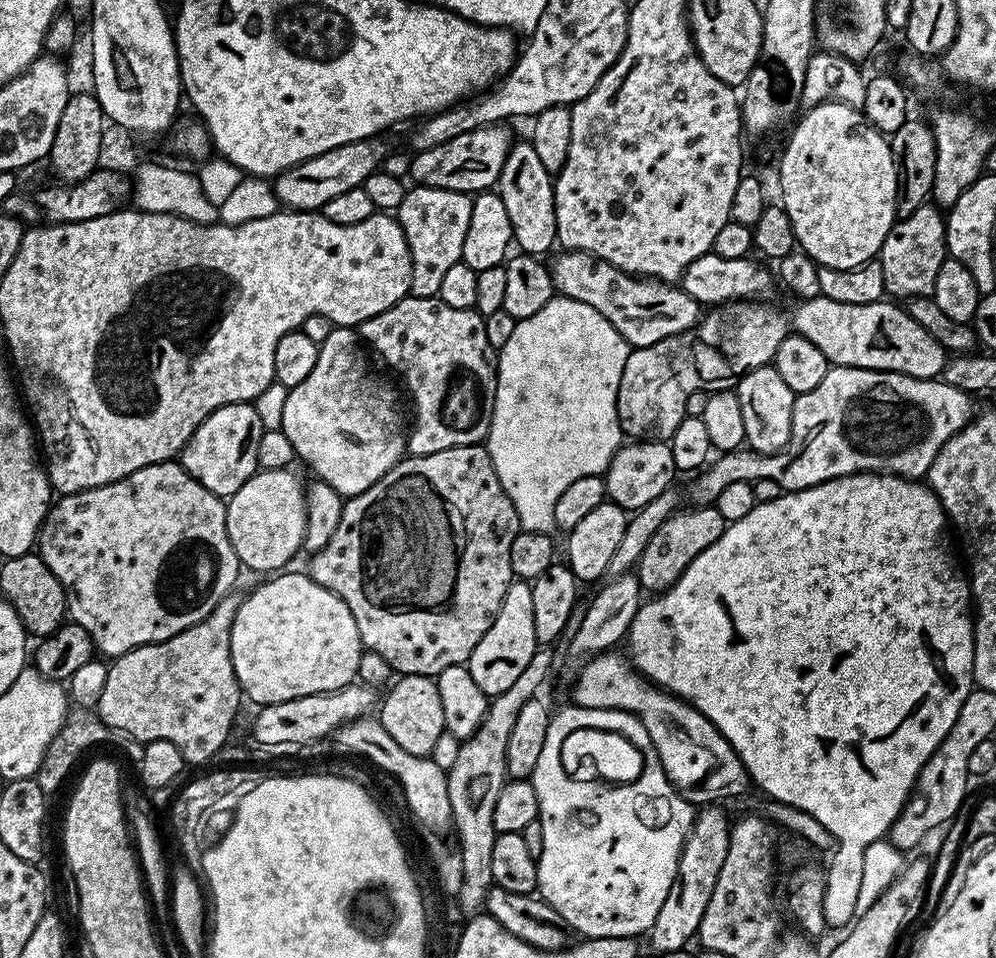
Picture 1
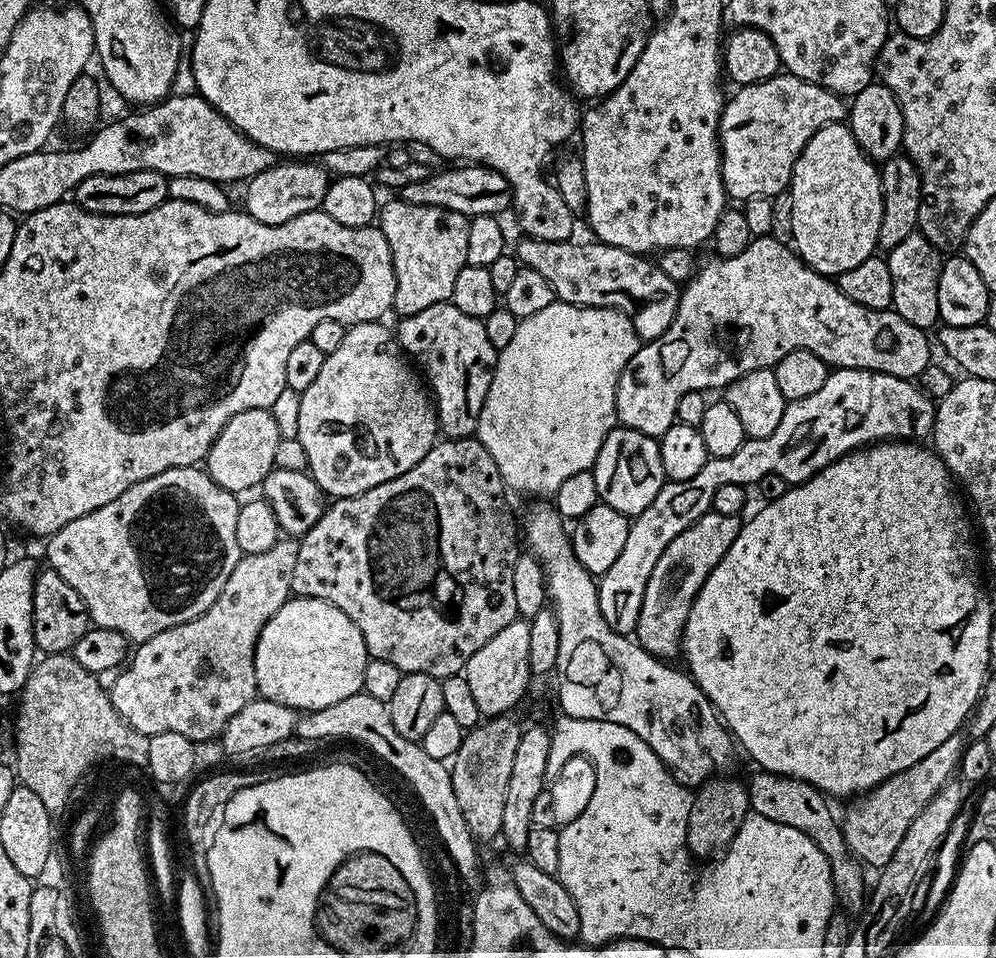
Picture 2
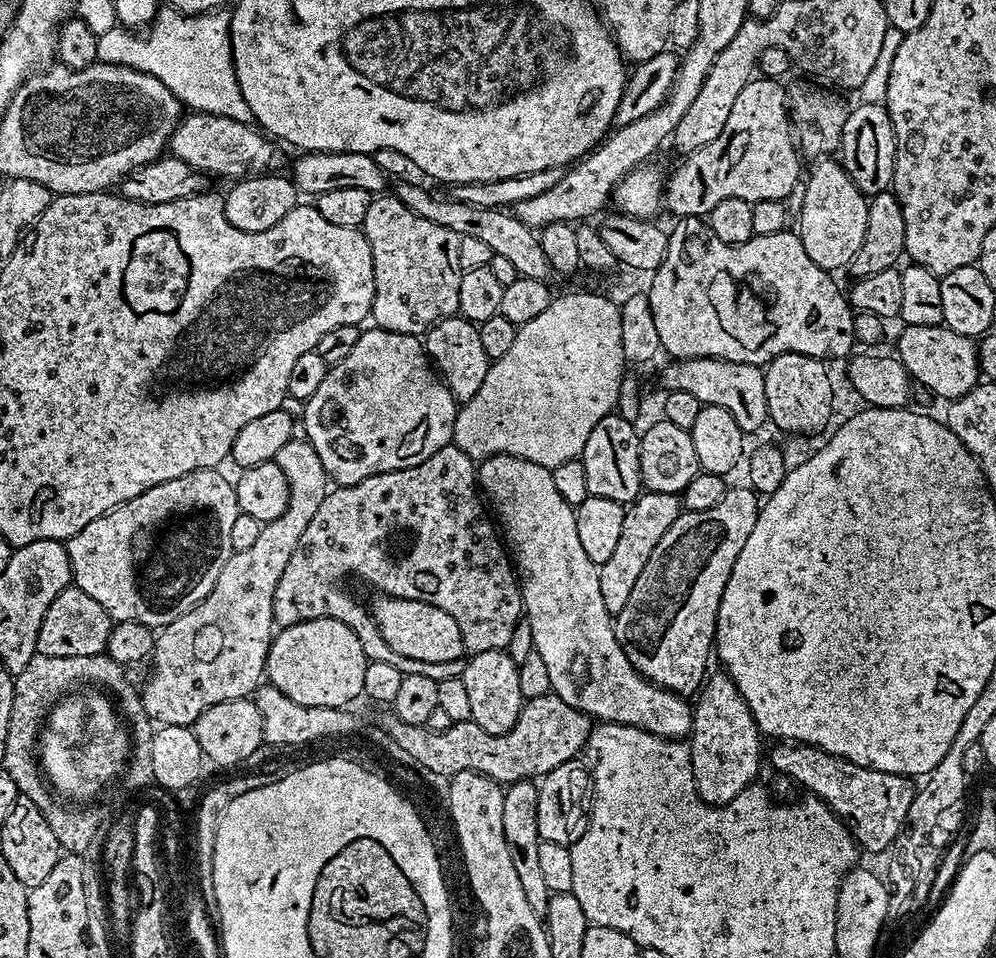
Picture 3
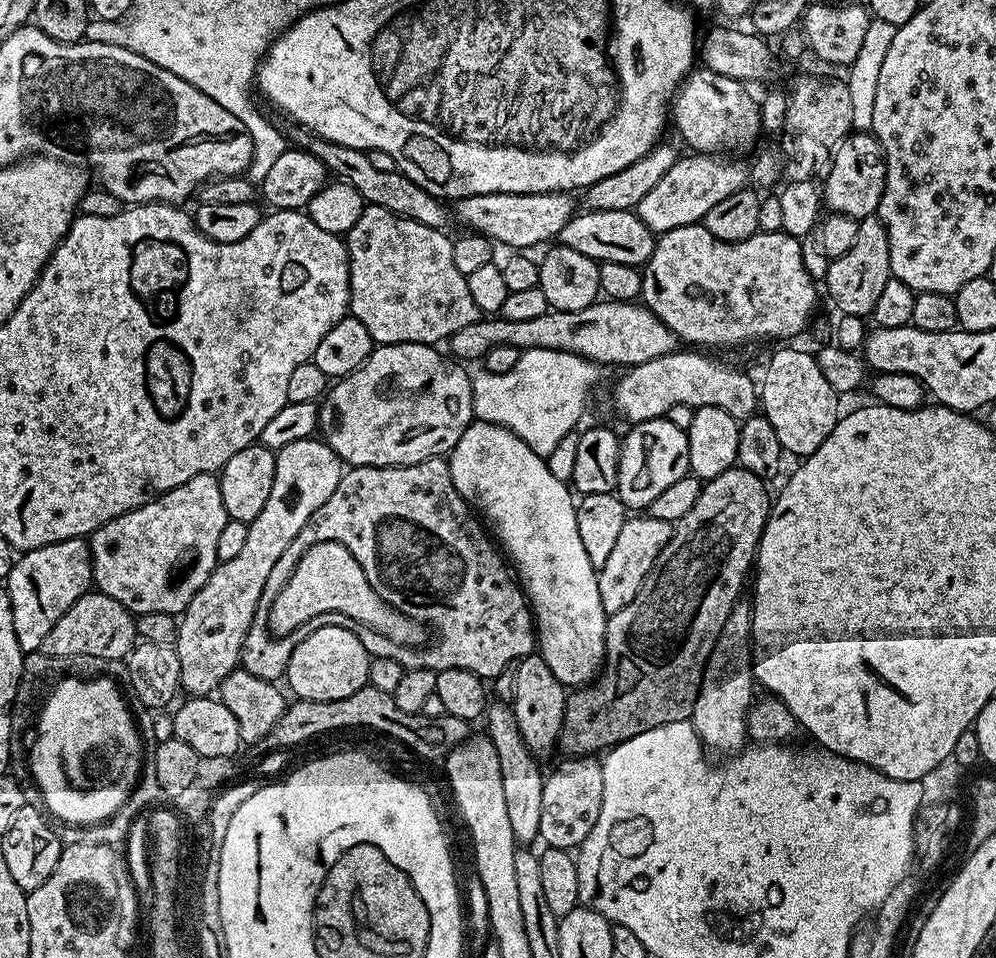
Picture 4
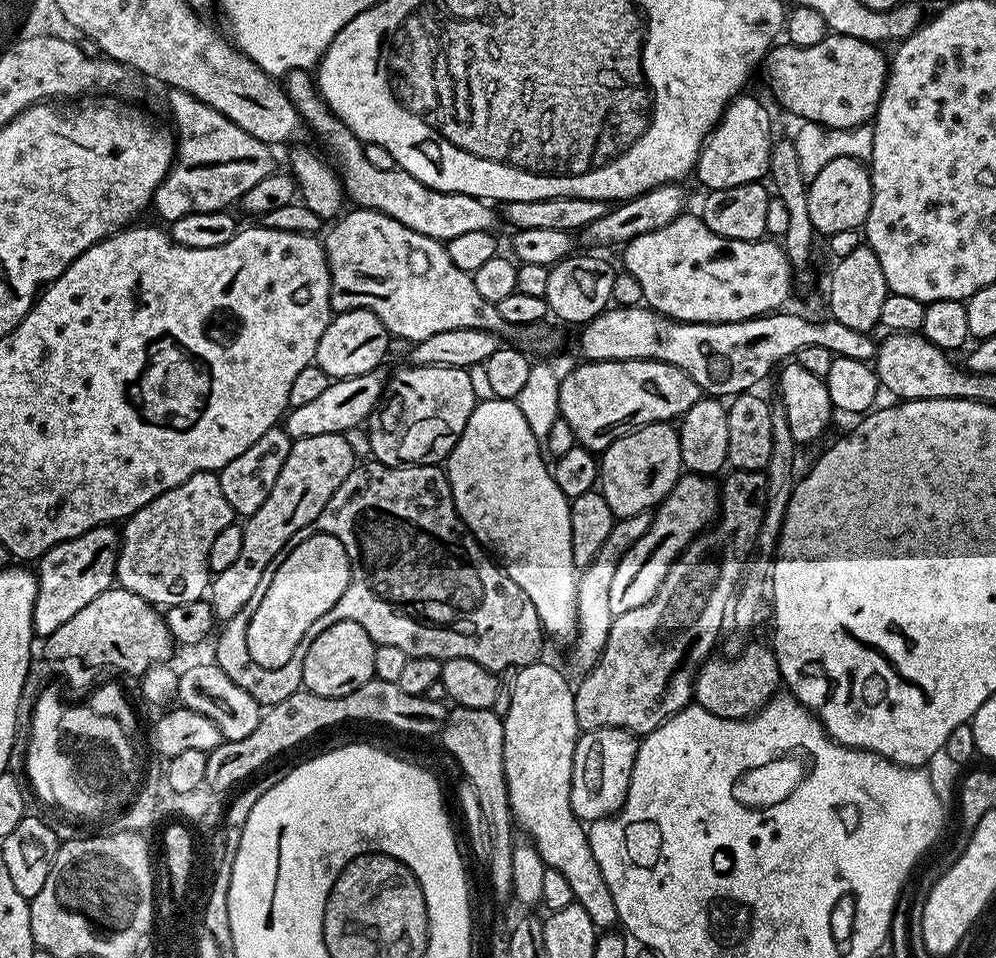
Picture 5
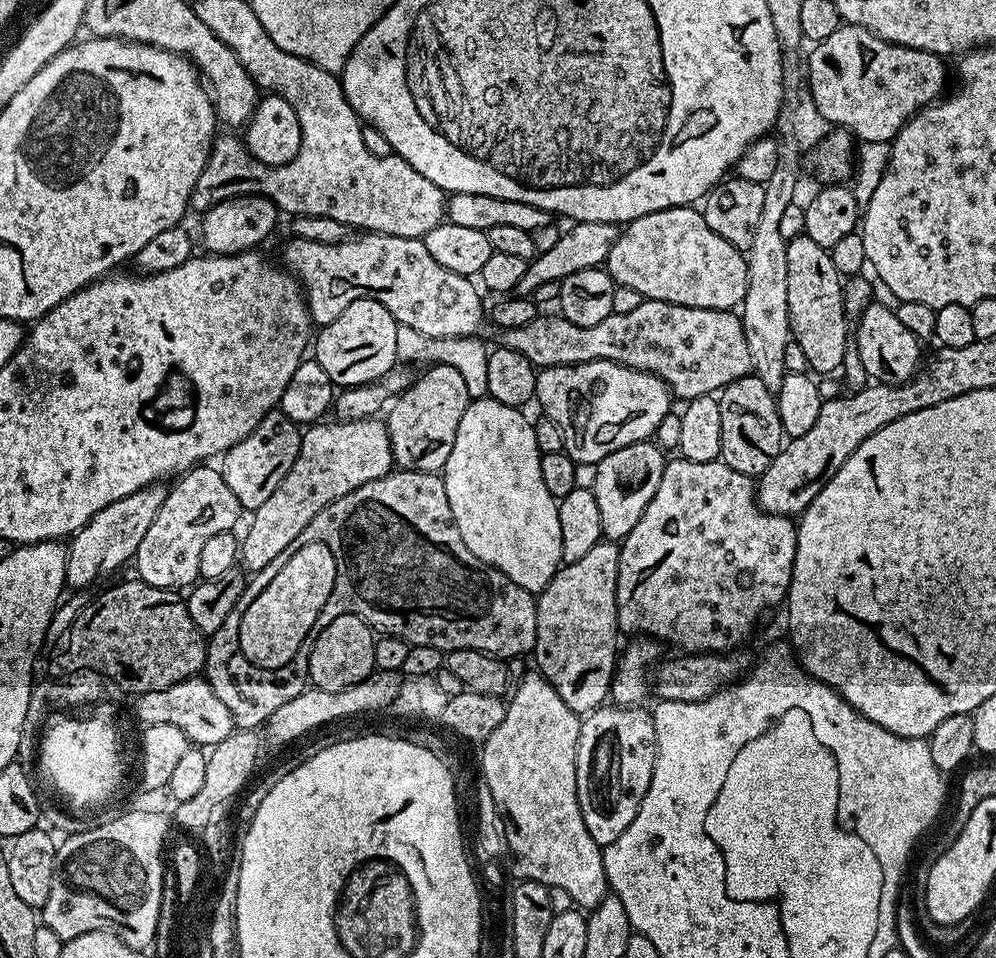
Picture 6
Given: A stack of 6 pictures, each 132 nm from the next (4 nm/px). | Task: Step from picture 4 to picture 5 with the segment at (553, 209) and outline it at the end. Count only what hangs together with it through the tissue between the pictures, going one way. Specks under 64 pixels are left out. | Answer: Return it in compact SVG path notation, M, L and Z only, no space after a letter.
M311 71L289 72L286 77L286 91L294 102L301 121L307 127L309 124L316 131L317 138L326 147L332 148L333 154L336 155L338 175L343 183L347 199L353 205L372 208L375 212L381 212L402 222L402 226L418 234L426 234L441 242L458 238L458 234L466 234L470 230L493 231L492 223L495 222L496 216L492 213L491 203L480 200L477 196L467 196L457 192L439 192L428 188L422 182L418 182L418 178L400 171L399 168L378 170L375 166L370 166L370 162L366 162L364 157L364 144L329 110L328 103L319 94Z

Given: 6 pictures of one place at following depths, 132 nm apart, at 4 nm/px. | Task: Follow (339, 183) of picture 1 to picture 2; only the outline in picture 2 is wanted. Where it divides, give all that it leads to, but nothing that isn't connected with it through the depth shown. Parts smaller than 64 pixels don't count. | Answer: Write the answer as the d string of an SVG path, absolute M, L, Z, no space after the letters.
M277 162L262 170L262 174L247 181L243 211L263 224L281 224L298 218L298 214L315 212L323 205L330 177L326 169L316 162Z

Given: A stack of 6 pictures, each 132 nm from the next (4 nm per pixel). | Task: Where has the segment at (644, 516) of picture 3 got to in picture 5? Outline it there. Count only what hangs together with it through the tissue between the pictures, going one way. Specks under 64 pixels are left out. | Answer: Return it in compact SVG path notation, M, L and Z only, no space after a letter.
M695 474L681 475L679 482L670 490L670 494L655 509L652 525L626 550L626 554L616 563L614 578L610 578L610 610L613 617L626 614L626 610L638 610L638 606L646 606L658 594L658 586L662 584L662 578L670 570L670 566L680 556L680 553L687 548L694 537L700 535L705 528L713 523L718 512L718 488L712 485L711 479Z

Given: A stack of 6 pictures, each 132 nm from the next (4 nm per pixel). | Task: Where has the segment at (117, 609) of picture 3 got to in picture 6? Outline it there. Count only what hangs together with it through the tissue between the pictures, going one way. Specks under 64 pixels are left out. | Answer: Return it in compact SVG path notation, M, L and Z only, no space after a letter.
M193 466L176 482L168 488L166 502L162 502L162 510L158 510L150 530L146 530L146 538L142 538L142 546L138 546L134 557L135 575L139 579L169 590L187 589L200 580L198 561L202 542L214 534L233 531L242 515L238 498L226 486L219 467Z

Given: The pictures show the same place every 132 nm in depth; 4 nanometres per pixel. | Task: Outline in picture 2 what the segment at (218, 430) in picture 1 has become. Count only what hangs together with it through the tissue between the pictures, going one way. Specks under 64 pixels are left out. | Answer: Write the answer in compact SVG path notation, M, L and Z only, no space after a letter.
M269 409L242 410L242 414L234 414L234 418L222 426L222 434L214 438L206 457L208 476L214 478L218 486L237 494L248 492L251 488L259 489L266 474L276 467L274 453L278 450L280 440L278 424Z

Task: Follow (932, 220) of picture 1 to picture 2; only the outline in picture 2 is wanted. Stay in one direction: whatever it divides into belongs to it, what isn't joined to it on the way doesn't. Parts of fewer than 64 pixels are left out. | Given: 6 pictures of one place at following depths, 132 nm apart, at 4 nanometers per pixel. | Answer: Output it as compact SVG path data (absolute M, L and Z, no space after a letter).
M919 230L898 242L886 253L890 266L890 279L894 282L894 298L891 311L896 312L906 322L925 330L932 330L940 324L938 314L938 274L942 270L944 260L941 249L935 248Z

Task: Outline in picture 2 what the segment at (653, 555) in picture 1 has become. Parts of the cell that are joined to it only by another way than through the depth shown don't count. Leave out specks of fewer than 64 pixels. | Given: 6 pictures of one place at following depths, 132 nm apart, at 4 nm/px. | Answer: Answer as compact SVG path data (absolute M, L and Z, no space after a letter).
M709 511L698 518L689 528L682 530L674 542L662 550L662 558L654 566L650 578L646 582L646 590L642 598L642 610L638 614L638 622L634 639L652 656L672 658L681 651L684 623L690 612L694 598L700 592L700 587L710 570L718 566L720 559L730 550L734 538L738 538L742 520L740 516L718 514Z

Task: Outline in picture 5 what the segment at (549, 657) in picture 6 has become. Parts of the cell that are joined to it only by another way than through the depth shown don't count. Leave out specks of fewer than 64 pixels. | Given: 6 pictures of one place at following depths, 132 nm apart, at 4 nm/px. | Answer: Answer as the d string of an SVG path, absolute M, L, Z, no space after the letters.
M646 511L617 519L610 530L610 538L606 538L596 561L579 573L576 581L576 635L570 644L572 664L577 668L577 673L589 672L600 661L614 619L610 610L610 578L614 578L616 563L626 554L628 547L642 538L642 534L646 534L646 530L652 525L652 518L653 513Z

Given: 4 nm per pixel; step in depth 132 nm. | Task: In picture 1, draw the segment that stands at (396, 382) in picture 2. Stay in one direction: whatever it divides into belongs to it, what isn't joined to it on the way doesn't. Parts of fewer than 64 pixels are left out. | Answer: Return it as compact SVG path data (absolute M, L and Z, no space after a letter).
M336 326L333 327L332 333L323 340L318 354L318 362L314 362L314 370L310 370L310 375L303 382L298 382L298 386L288 389L288 397L283 407L282 424L280 431L286 434L286 438L290 438L290 446L294 446L297 457L302 461L305 460L310 467L313 468L315 479L326 482L330 486L334 486L334 490L338 490L338 494L345 498L349 496L357 496L366 490L370 490L370 486L374 486L374 482L378 482L378 478L385 476L395 464L400 463L406 456L406 420L400 417L400 396L388 384L383 384L374 373L368 369L368 360L364 357L366 353L365 345L362 343L357 329L352 326Z

